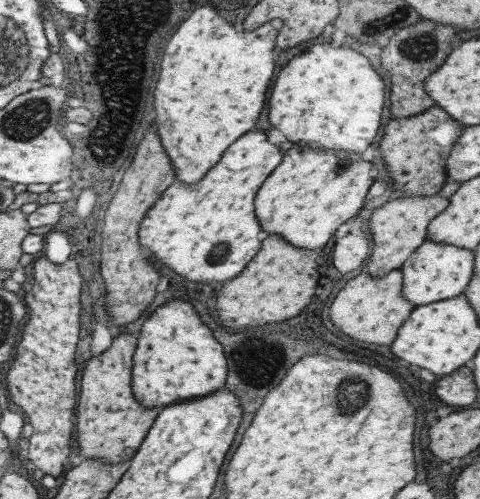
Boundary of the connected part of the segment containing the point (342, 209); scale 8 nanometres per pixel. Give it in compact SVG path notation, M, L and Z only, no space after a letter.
M293 145L282 154L281 162L266 176L253 199L254 215L261 231L276 233L299 249L319 250L339 225L354 217L363 206L365 195L373 184L374 165L363 161L360 153L349 150L310 149Z

